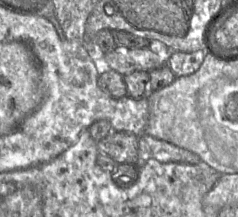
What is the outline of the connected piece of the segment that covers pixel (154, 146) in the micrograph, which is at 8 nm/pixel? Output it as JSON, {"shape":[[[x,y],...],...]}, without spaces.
{"shape":[[[147,134],[138,137],[138,161],[139,166],[150,159],[159,162],[177,162],[185,164],[197,164],[200,158],[193,152],[177,147],[167,141],[157,139]]]}

